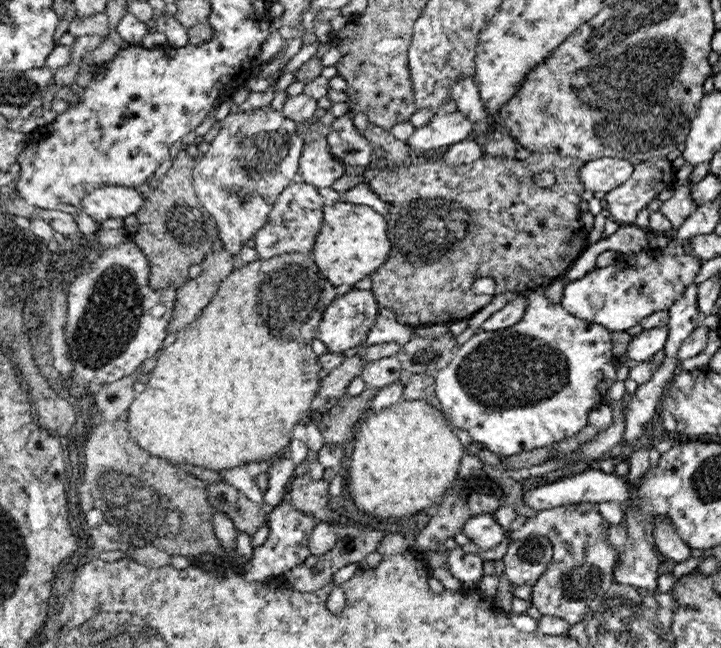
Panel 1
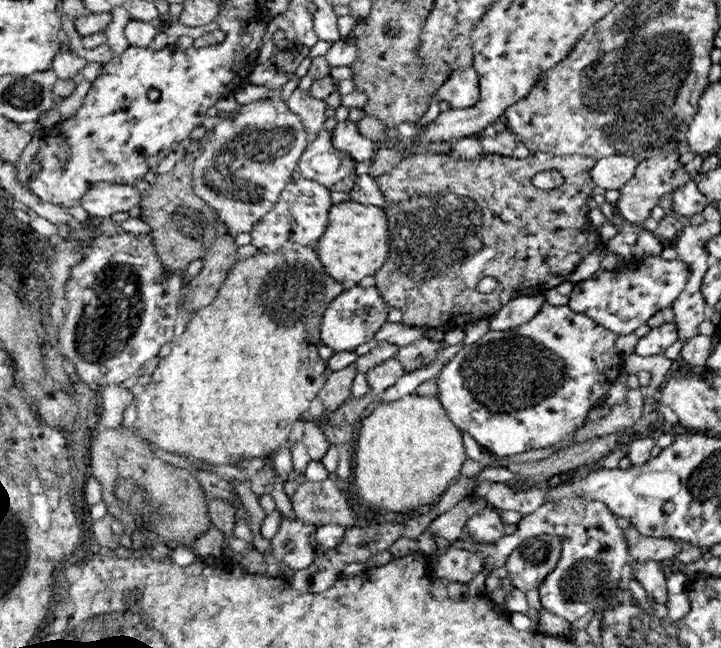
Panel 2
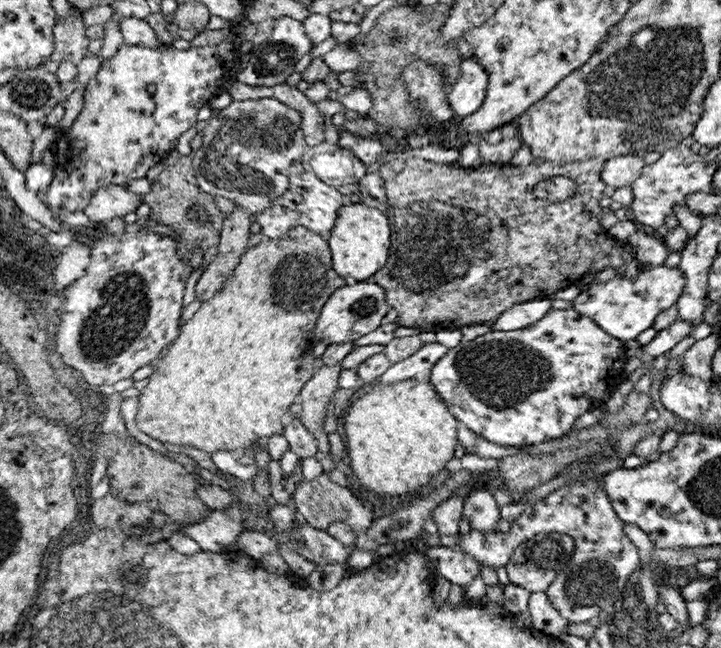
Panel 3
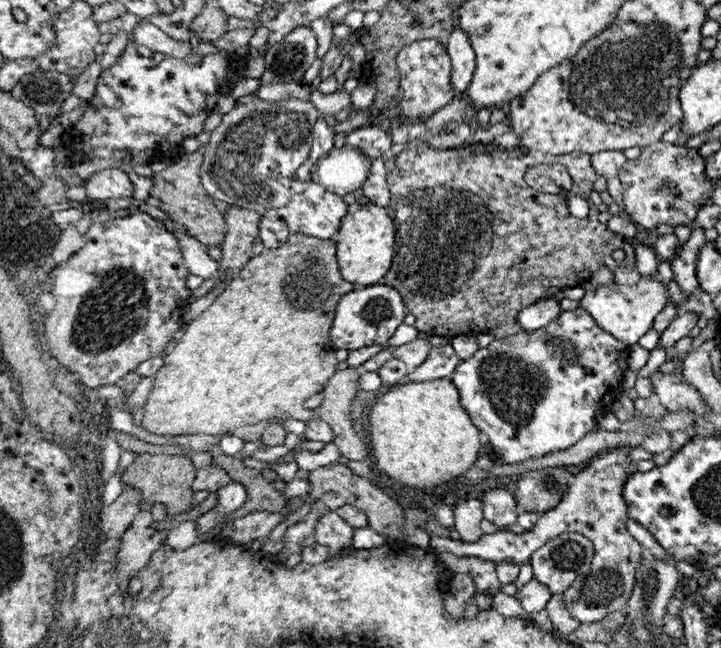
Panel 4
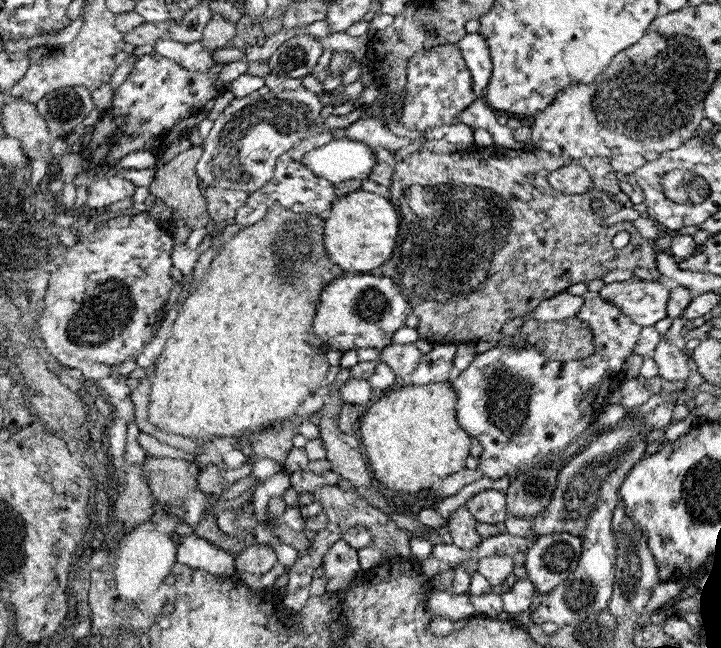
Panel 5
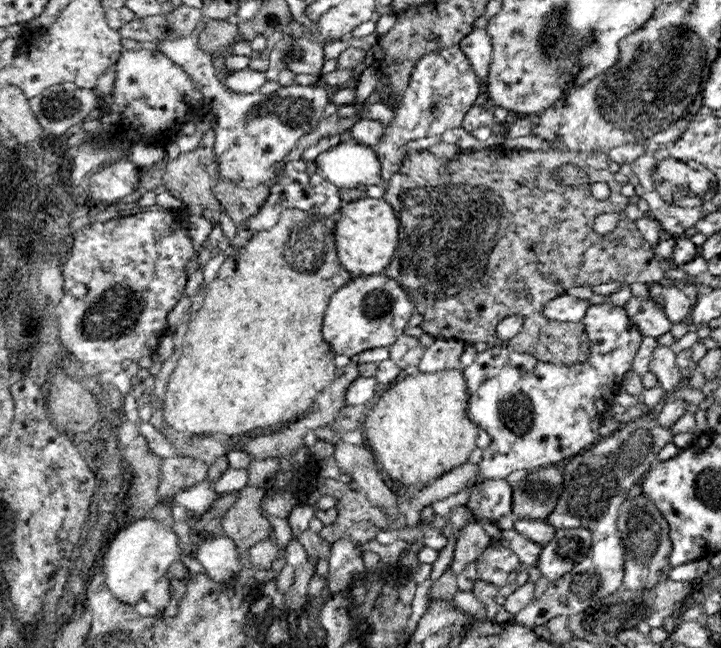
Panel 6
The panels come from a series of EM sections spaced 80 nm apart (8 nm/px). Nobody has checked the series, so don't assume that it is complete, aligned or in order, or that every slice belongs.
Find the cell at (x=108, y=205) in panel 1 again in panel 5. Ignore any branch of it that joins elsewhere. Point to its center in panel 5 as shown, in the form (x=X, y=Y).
(x=104, y=192)

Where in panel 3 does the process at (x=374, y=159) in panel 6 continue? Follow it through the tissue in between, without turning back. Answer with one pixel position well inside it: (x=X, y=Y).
(x=333, y=165)

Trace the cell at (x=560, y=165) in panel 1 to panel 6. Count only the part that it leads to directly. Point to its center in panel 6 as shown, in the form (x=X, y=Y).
(x=489, y=235)

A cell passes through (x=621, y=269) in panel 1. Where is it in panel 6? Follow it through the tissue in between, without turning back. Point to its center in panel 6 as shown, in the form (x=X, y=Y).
(x=651, y=320)

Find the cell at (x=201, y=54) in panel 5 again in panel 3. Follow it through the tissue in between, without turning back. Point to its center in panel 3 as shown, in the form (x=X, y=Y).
(x=139, y=33)

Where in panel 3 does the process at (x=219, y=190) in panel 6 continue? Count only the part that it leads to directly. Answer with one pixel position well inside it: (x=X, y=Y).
(x=235, y=242)

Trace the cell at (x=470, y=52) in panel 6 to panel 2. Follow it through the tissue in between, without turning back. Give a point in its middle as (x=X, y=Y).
(x=462, y=91)

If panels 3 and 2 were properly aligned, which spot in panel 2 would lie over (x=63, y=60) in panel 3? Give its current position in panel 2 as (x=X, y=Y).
(x=66, y=66)

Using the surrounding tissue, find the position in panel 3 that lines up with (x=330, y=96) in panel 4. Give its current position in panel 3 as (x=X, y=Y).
(x=324, y=98)

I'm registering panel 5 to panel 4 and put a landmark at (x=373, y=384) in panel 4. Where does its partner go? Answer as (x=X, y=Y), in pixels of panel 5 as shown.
(x=362, y=393)

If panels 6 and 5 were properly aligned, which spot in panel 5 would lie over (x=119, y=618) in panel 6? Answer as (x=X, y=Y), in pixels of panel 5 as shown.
(x=126, y=622)

